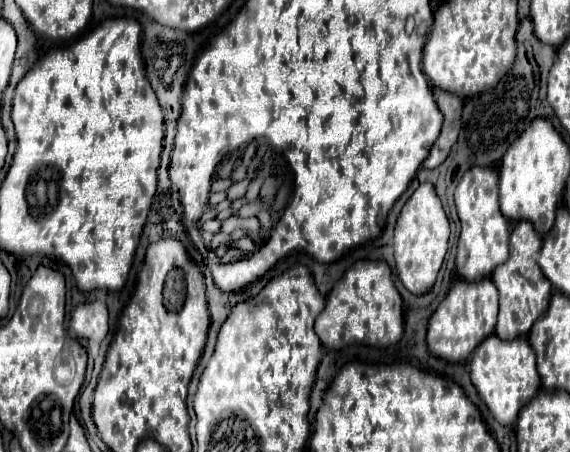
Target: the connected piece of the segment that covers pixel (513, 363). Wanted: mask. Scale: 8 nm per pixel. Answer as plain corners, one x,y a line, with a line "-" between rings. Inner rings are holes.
489,334
471,354
469,360
471,382
477,388
481,400
487,404
495,420
503,426
511,426
519,414
519,410
537,394
541,386
541,378
535,368
535,352
525,336
517,336
513,340
501,340
497,334

